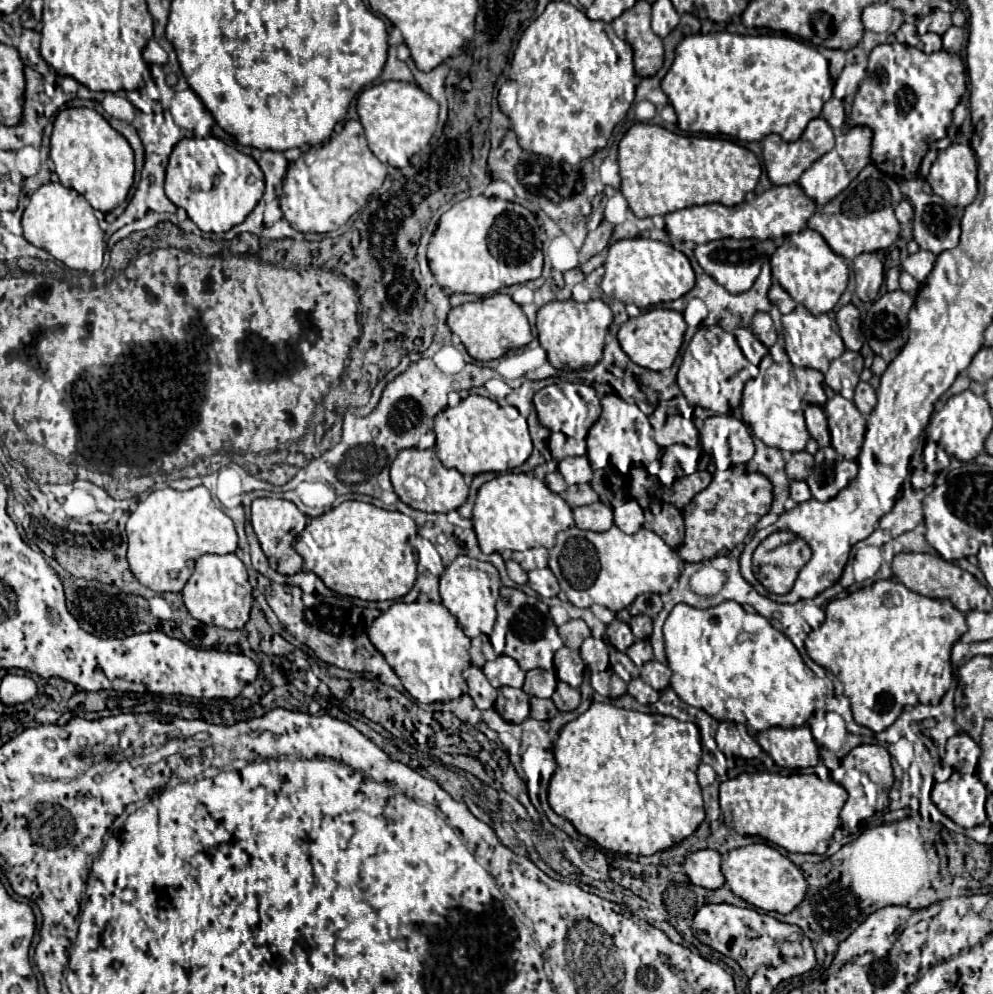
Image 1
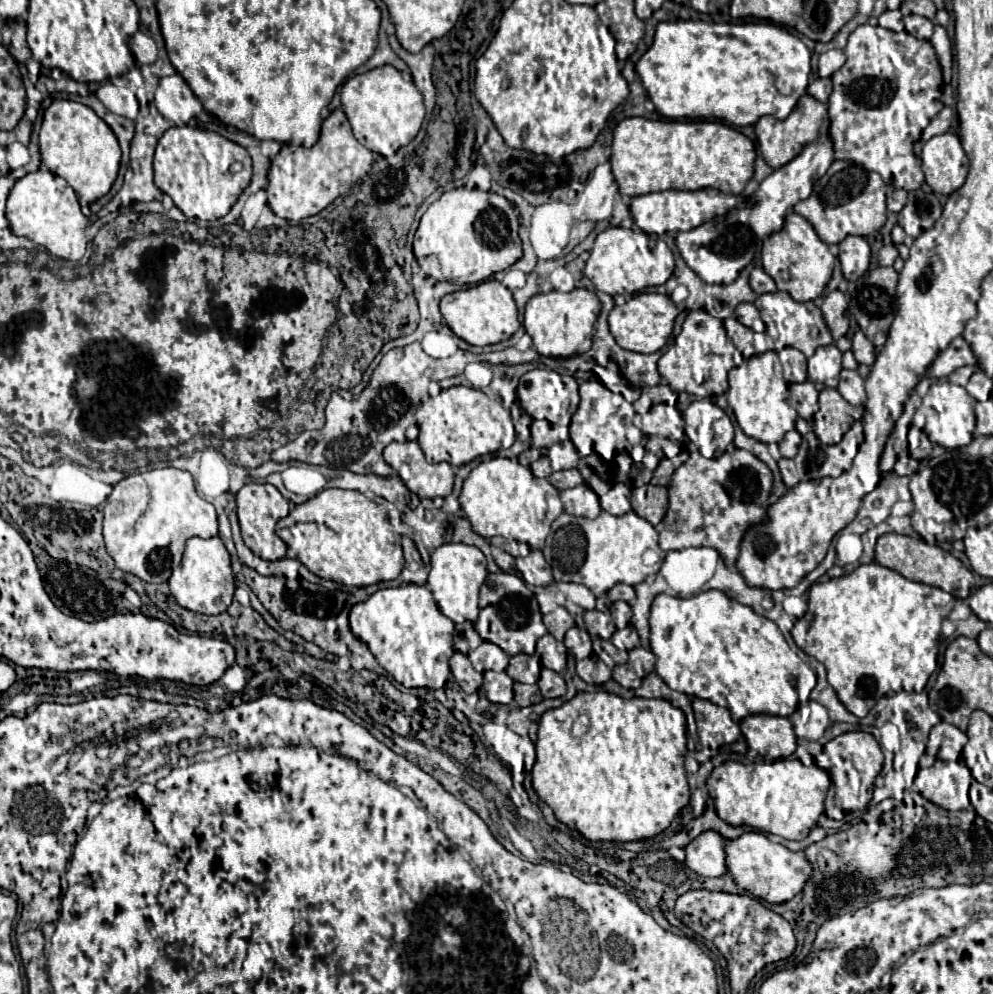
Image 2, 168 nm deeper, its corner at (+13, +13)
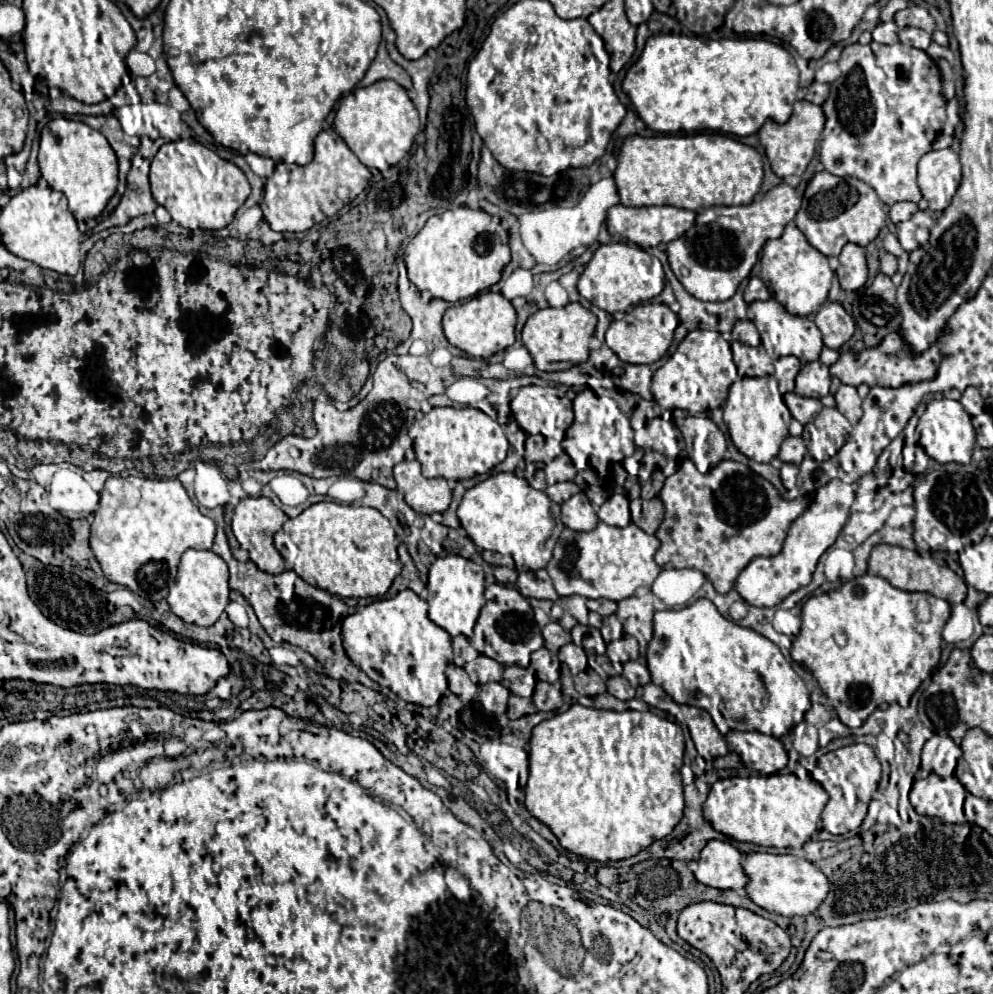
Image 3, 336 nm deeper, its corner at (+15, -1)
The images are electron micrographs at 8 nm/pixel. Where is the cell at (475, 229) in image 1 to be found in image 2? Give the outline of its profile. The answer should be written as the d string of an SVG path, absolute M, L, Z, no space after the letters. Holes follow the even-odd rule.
M458 187L442 193L422 215L414 235L414 255L422 271L436 281L476 285L522 257L518 209L502 195Z

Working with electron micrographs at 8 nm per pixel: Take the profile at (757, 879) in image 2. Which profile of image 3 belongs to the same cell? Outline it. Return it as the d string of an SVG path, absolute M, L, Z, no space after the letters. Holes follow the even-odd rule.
M754 852L744 855L744 871L750 877L746 885L748 897L762 909L786 917L810 915L820 907L828 895L826 875L810 861L798 859L794 855L775 855L768 852Z

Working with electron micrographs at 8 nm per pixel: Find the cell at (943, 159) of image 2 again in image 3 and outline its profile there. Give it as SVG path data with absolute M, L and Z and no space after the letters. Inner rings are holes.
M954 149L928 151L918 161L918 185L932 211L942 211L950 205L960 177L962 167Z

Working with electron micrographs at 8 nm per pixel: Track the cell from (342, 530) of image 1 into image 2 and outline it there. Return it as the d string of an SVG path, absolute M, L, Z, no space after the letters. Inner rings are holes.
M324 489L316 497L308 499L302 505L296 505L286 519L280 519L276 525L276 535L288 545L288 557L300 559L314 575L322 579L332 579L342 585L366 587L380 581L396 579L404 567L400 535L392 531L388 511L394 505L382 497L368 497L358 491L346 489Z

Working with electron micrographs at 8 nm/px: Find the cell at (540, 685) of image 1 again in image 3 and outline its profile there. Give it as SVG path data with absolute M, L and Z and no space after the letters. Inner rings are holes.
M506 667L502 683L514 695L518 695L518 697L530 697L534 693L536 677L534 677L532 667Z

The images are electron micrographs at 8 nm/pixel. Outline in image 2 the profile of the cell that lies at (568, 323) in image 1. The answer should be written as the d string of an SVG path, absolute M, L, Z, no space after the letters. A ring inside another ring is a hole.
M574 289L570 293L538 293L526 303L524 329L532 337L534 347L542 357L572 357L590 349L594 321L598 319L598 313L600 301L594 291Z

